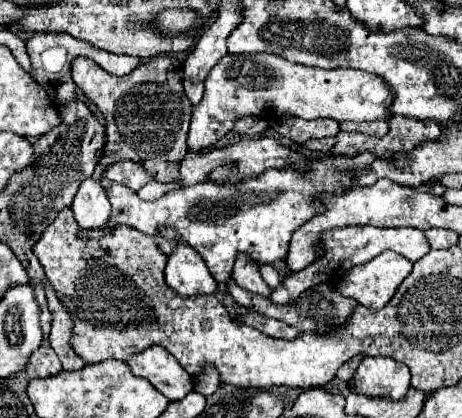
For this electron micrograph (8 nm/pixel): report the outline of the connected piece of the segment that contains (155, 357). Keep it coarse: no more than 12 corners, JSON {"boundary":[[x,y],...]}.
{"boundary":[[162,347],[124,361],[168,401],[194,389],[194,379]]}

